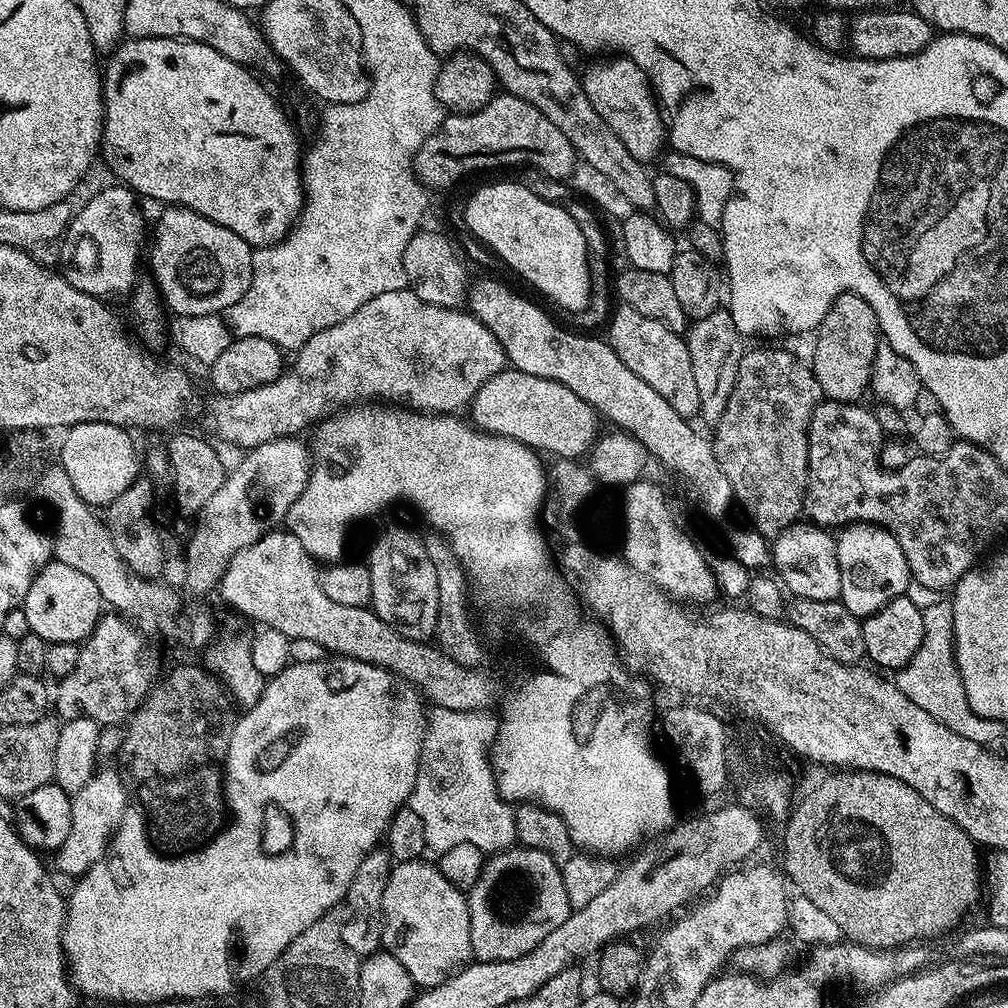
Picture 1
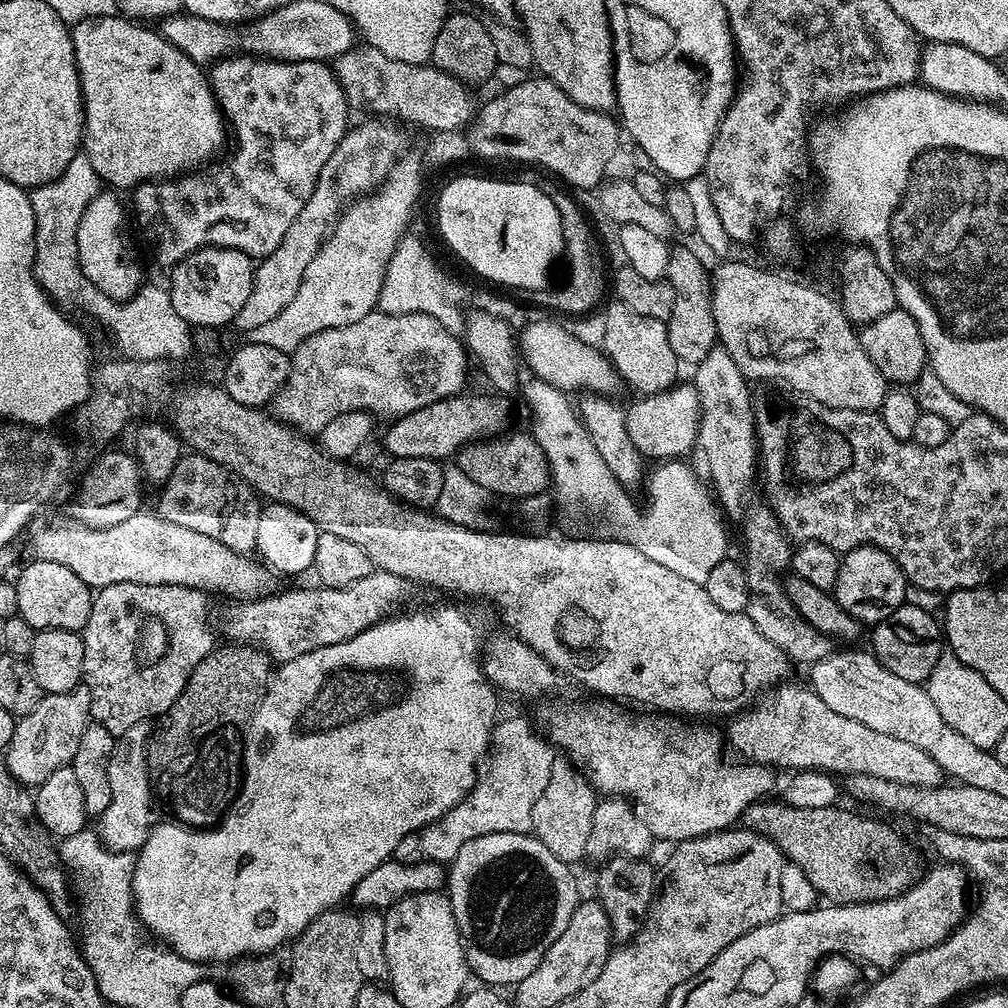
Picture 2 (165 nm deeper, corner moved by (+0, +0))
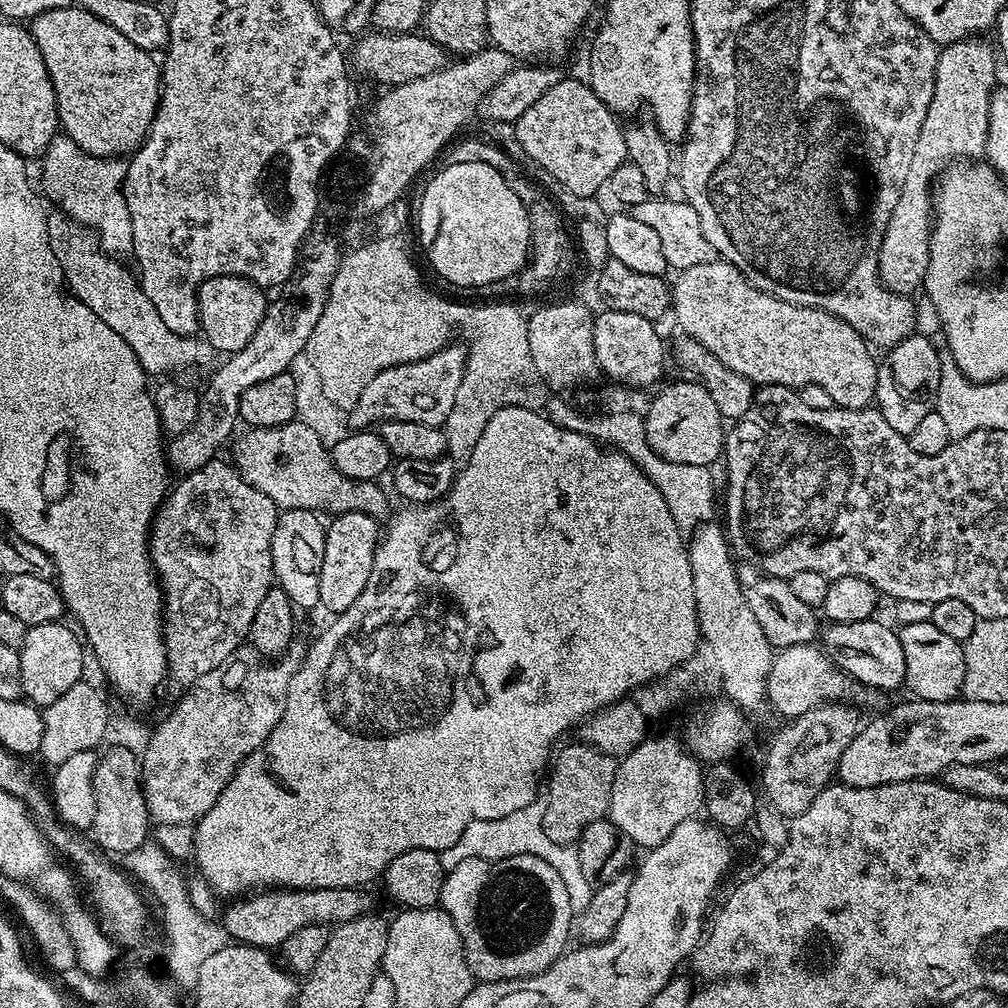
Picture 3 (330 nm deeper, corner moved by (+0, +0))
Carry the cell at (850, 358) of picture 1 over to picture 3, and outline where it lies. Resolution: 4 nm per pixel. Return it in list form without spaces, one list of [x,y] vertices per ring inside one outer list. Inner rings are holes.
[[[969,38],[940,48],[934,98],[930,98],[930,110],[926,110],[926,122],[922,122],[922,134],[918,134],[918,146],[914,146],[914,158],[910,158],[910,171],[906,173],[898,206],[894,206],[890,222],[886,222],[878,250],[876,273],[885,286],[899,296],[912,296],[916,291],[919,293],[924,282],[928,265],[928,239],[932,236],[934,219],[930,195],[934,181],[953,162],[985,155],[988,146],[988,106],[998,84],[998,56],[993,45],[989,44],[984,38]]]

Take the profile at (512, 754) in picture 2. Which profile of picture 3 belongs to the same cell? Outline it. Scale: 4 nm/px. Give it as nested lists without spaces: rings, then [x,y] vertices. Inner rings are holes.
[[[538,798],[534,802],[530,802],[530,806],[524,806],[522,810],[514,810],[514,814],[506,814],[506,818],[470,822],[470,826],[466,826],[466,830],[462,830],[462,838],[458,838],[458,842],[454,842],[454,846],[450,846],[446,851],[440,853],[440,861],[445,873],[452,872],[454,866],[458,866],[458,862],[466,862],[470,858],[505,860],[515,856],[537,856],[542,858],[542,862],[554,866],[554,870],[562,878],[562,883],[566,885],[566,890],[570,894],[570,906],[573,913],[584,912],[586,906],[590,906],[594,885],[586,882],[575,847],[550,842],[550,838],[546,838],[545,814],[546,802],[542,798]]]

